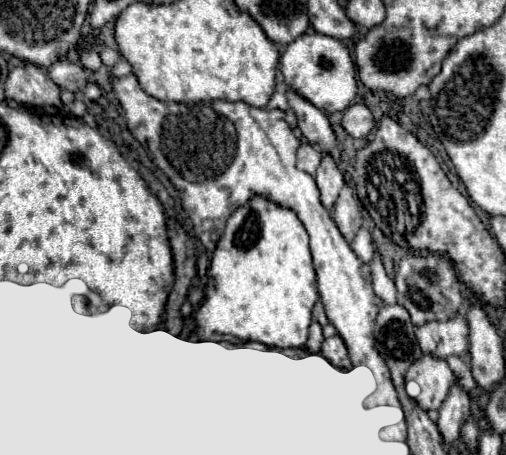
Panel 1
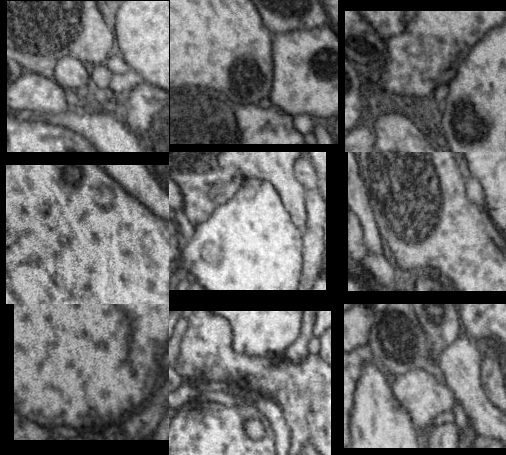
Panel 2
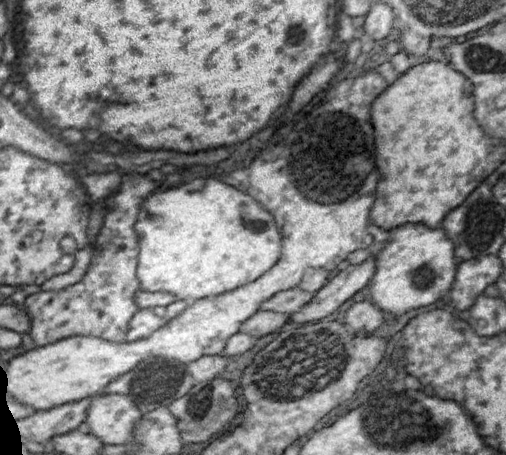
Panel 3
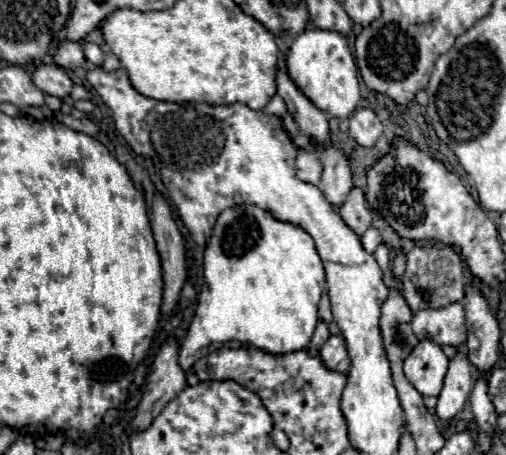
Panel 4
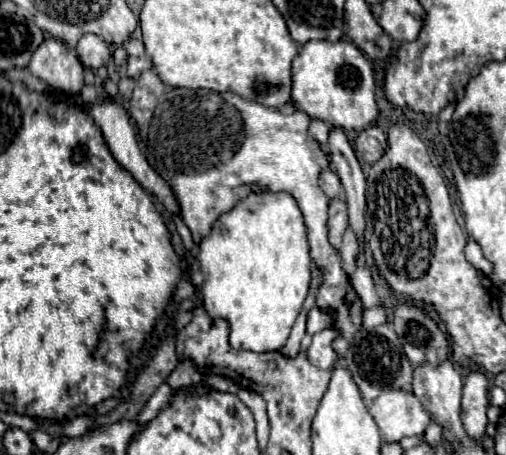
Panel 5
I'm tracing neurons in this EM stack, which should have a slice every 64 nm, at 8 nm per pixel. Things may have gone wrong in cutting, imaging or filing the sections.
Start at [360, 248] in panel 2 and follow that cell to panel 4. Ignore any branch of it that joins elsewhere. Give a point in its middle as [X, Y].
[355, 212]

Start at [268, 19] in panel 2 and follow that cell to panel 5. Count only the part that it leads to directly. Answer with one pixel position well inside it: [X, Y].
[313, 14]

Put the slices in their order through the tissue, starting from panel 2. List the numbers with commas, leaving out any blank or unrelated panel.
2, 5, 3, 1, 4

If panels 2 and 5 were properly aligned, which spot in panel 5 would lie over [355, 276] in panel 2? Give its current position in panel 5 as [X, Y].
[337, 299]

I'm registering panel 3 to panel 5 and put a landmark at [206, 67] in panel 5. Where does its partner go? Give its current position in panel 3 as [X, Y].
[400, 143]

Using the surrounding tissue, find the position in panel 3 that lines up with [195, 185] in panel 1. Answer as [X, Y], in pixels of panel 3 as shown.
[286, 160]

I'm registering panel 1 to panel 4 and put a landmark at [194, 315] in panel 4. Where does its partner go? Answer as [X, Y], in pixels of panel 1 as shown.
[198, 310]

